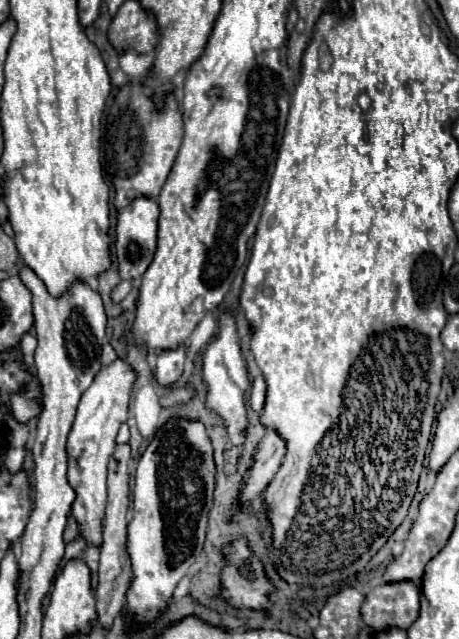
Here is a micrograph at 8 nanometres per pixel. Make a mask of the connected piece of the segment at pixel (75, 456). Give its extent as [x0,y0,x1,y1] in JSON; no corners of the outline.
[68,359,138,545]

